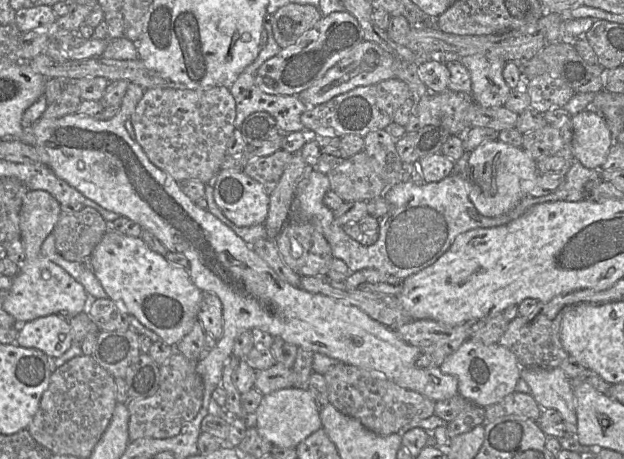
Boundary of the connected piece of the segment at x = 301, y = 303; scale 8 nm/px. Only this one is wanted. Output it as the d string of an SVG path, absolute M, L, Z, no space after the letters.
M131 82L119 112L108 120L98 120L80 113L69 114L57 119L40 118L32 126L35 136L34 147L43 164L85 197L109 211L133 220L143 229L149 230L169 251L183 254L189 261L189 274L192 282L201 291L213 292L219 297L223 306L222 337L217 340L216 346L210 352L205 352L203 357L196 362L196 371L204 386L221 384L224 360L233 354L233 345L237 336L246 329L259 328L297 347L322 353L342 363L379 374L435 402L459 394L458 380L455 376L444 374L439 367L418 367L416 361L420 356L419 348L403 341L394 330L372 319L354 305L294 287L279 277L253 250L252 246L208 209L200 208L183 192L180 184L172 176L155 166L140 144L130 137L125 128L125 122L131 119L144 91L140 85Z

